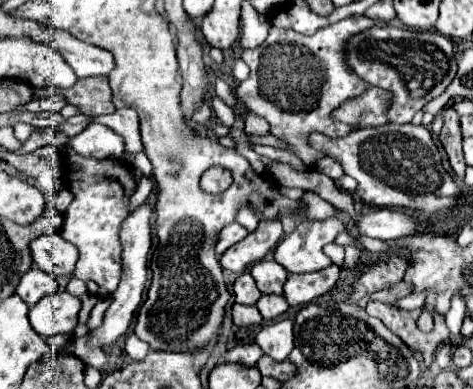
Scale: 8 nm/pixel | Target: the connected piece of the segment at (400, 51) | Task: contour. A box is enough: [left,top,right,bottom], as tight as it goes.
[347,26,457,124]

